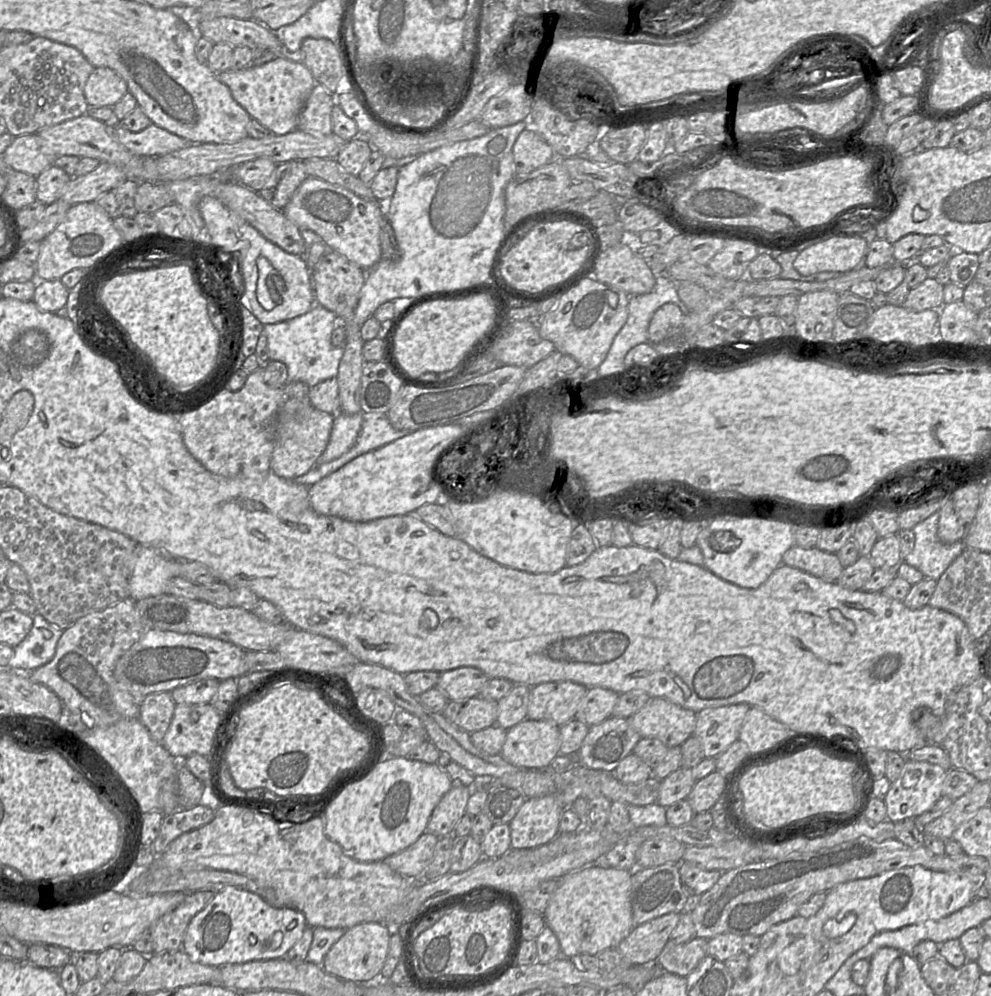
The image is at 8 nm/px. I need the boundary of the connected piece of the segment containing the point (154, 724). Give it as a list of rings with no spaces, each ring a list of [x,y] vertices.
[[[170,692],[152,693],[142,700],[139,720],[155,741],[162,742],[171,722],[175,705]]]

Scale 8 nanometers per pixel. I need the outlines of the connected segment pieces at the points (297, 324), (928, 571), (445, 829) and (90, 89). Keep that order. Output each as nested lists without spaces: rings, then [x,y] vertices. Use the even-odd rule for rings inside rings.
[[[318,304],[301,316],[264,325],[262,334],[267,338],[269,359],[286,365],[287,383],[303,382],[312,387],[327,379],[336,378],[344,354],[343,348],[331,344],[331,334],[337,326],[337,316]]]
[[[939,511],[913,527],[915,545],[904,562],[918,569],[925,578],[938,580],[949,565],[965,550],[964,541],[942,542],[937,534]]]
[[[454,783],[434,808],[427,824],[427,832],[438,837],[453,835],[456,825],[466,814],[471,793],[472,788]]]
[[[108,67],[94,68],[84,86],[88,105],[96,107],[113,107],[127,92],[125,80]]]

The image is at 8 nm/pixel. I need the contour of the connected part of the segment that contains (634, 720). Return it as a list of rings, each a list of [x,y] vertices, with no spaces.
[[[651,698],[628,719],[642,738],[657,738],[668,748],[681,746],[696,728],[697,713],[665,698]]]

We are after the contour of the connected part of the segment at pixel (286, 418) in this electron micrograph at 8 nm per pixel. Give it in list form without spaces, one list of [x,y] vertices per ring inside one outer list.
[[[308,395],[305,398],[289,398],[277,413],[270,470],[281,478],[293,480],[315,467],[328,444],[333,421],[334,416],[316,409]]]

